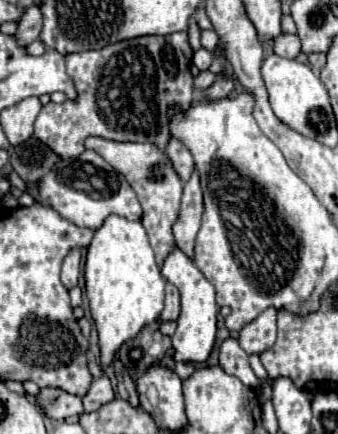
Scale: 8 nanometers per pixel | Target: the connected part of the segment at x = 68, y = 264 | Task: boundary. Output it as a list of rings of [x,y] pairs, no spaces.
[[[73,249],[63,261],[63,269],[61,269],[63,285],[67,289],[73,289],[79,283],[79,273],[81,273],[81,253],[79,249]]]

